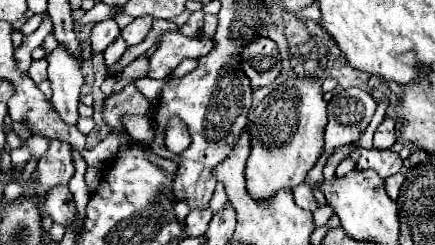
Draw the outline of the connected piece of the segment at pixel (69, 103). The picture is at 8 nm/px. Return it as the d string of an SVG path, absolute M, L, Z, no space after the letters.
M56 46L46 54L48 62L48 78L52 82L52 102L64 122L76 124L80 86L82 86L82 58L74 56L66 46Z

